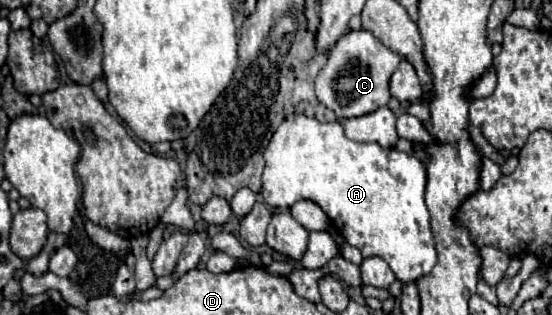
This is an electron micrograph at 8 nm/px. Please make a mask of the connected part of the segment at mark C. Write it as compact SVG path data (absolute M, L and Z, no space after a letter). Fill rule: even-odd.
M349 31L345 33L329 51L329 61L319 71L315 79L317 99L331 109L337 119L343 117L361 117L367 115L391 99L389 79L399 67L401 57L389 51L379 39L375 39L369 31ZM337 71L337 73L333 73Z

